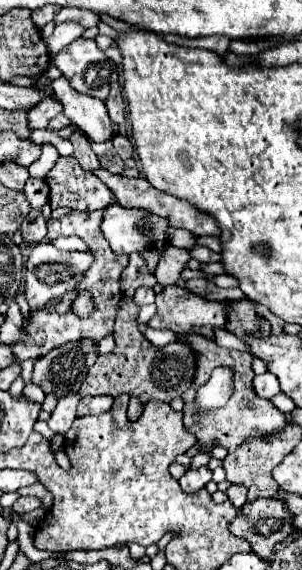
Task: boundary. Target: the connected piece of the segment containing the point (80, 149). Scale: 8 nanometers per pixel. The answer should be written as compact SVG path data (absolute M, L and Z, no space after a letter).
M75 129L75 131L71 133L69 141L71 141L73 147L75 147L75 153L73 153L75 159L79 161L79 165L81 165L85 171L93 171L93 169L99 167L99 159L97 159L97 155L93 153L91 143L89 143L89 139L85 137L83 131Z

